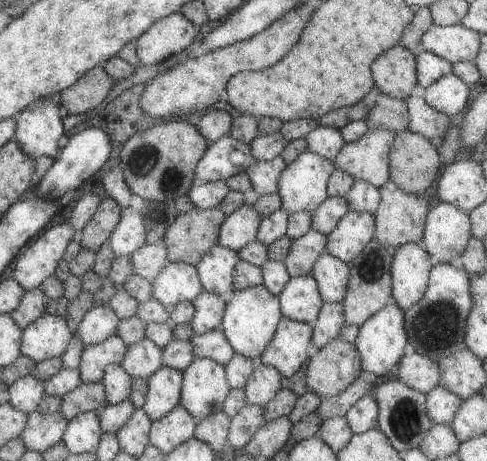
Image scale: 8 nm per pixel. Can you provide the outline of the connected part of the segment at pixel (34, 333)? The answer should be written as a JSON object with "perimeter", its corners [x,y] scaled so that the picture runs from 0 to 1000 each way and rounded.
{"perimeter":[[[86,681],[47,709],[41,766],[66,783],[121,777],[148,735],[129,685]]]}

